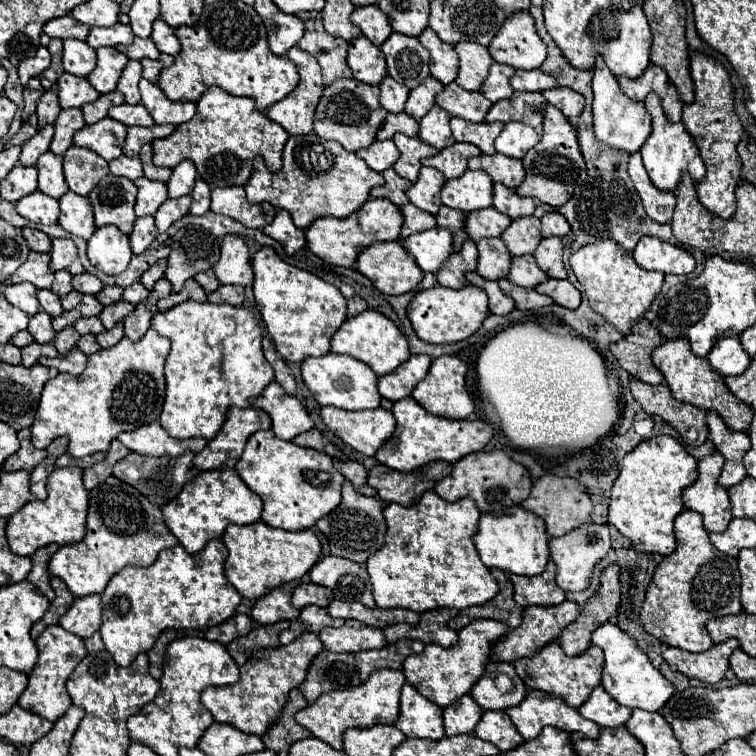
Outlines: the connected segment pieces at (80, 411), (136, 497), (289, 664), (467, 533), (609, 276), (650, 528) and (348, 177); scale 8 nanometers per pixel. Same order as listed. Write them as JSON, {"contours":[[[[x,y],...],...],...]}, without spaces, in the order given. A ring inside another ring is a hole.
{"contours":[[[[149,328],[139,342],[121,338],[113,348],[91,354],[87,370],[79,378],[69,374],[57,374],[51,378],[43,388],[39,408],[31,424],[33,446],[47,448],[51,440],[65,436],[69,438],[69,456],[85,458],[95,452],[107,452],[111,440],[121,432],[155,422],[165,400],[163,366],[169,346],[171,342],[167,338]]],[[[109,476],[103,484],[89,490],[87,534],[77,544],[61,546],[49,560],[51,576],[61,578],[75,596],[101,594],[117,572],[125,566],[151,566],[159,552],[177,544],[177,538],[163,522],[161,508],[153,506],[137,488]]],[[[309,632],[301,638],[295,638],[287,646],[267,648],[265,656],[253,656],[245,666],[241,666],[241,678],[229,686],[207,688],[201,692],[203,706],[213,714],[215,722],[231,724],[233,728],[247,734],[265,734],[265,730],[277,720],[281,708],[287,702],[291,688],[299,686],[307,674],[311,660],[323,650],[317,634]]],[[[431,490],[413,506],[387,504],[383,514],[387,520],[385,544],[367,560],[373,598],[379,608],[407,608],[419,614],[433,608],[461,610],[485,604],[499,592],[473,544],[481,516],[473,498],[445,502]]],[[[601,240],[591,246],[583,246],[571,256],[569,264],[573,274],[577,276],[577,282],[589,298],[589,306],[605,316],[605,320],[613,324],[623,336],[629,334],[637,320],[641,320],[649,310],[651,302],[661,290],[665,276],[661,272],[645,272],[643,268],[639,268],[633,262],[633,256],[613,240]]],[[[655,436],[645,442],[641,442],[637,448],[633,448],[621,464],[621,472],[613,484],[611,492],[611,504],[609,504],[609,522],[631,540],[633,548],[637,552],[657,552],[661,556],[669,556],[675,550],[675,534],[673,534],[673,520],[683,510],[681,490],[697,478],[697,462],[691,454],[685,452],[685,448],[673,440],[671,436]]],[[[305,134],[287,140],[287,148],[283,150],[283,168],[277,174],[267,170],[265,160],[257,156],[245,192],[249,202],[269,202],[275,208],[283,208],[293,216],[293,222],[299,228],[307,228],[321,216],[351,216],[369,198],[369,190],[381,184],[383,176],[379,172],[369,172],[367,164],[353,152],[347,152],[337,142],[321,140],[317,134]]]]}

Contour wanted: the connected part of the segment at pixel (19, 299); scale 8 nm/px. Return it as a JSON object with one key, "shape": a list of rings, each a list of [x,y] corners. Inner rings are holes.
{"shape":[[[11,284],[5,288],[5,298],[19,310],[27,312],[29,316],[39,312],[37,288],[33,284]]]}

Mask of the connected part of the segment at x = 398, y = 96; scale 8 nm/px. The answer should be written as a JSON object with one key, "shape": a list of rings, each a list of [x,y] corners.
{"shape":[[[385,76],[385,80],[379,84],[379,88],[381,88],[381,106],[385,110],[389,110],[389,112],[401,112],[405,108],[407,94],[409,94],[407,86],[401,86],[393,78]]]}

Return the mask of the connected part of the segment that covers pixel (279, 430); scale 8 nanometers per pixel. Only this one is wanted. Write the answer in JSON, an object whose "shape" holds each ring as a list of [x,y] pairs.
{"shape":[[[271,382],[261,396],[253,400],[253,408],[265,410],[271,416],[273,432],[281,440],[293,440],[313,428],[313,420],[305,412],[303,404],[295,396],[289,396],[277,382]]]}

